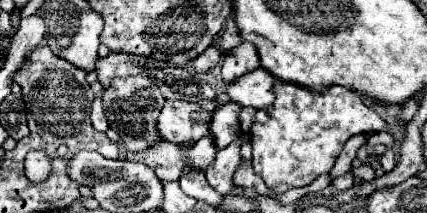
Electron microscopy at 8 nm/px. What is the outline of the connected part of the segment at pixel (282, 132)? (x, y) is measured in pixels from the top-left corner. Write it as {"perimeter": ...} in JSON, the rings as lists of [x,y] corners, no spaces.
{"perimeter":[[[276,80],[274,94],[274,104],[256,112],[250,134],[252,168],[276,194],[308,186],[320,174],[328,174],[350,136],[386,131],[384,118],[366,106],[356,92],[338,84],[328,86],[326,92],[312,92],[300,84]]]}

